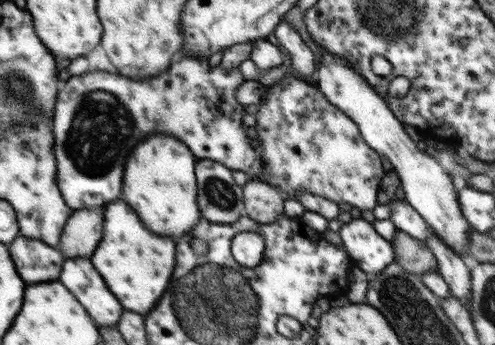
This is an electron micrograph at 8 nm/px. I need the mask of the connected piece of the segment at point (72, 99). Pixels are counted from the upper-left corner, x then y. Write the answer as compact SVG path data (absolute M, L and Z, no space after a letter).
M196 53L178 56L165 73L146 80L129 79L105 71L89 71L83 75L71 76L65 87L59 90L55 103L55 119L51 121L51 129L55 131L53 149L57 167L56 182L65 203L72 210L97 209L124 197L123 165L135 151L135 141L151 134L176 137L187 144L197 160L207 158L233 171L256 175L260 180L264 166L262 157L255 151L247 136L245 129L247 125L250 126L250 120L245 106L235 99L235 90L244 81L239 68L227 71L220 65L208 67L207 57L200 57Z

